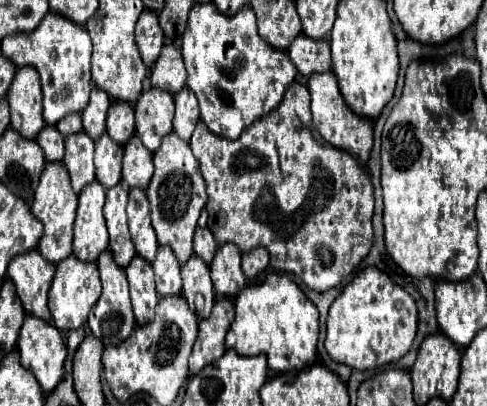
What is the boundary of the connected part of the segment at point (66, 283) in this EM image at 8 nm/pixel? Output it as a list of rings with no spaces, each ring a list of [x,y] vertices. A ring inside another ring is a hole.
[[[69,255],[67,259],[59,261],[49,289],[49,311],[51,311],[53,325],[57,325],[57,329],[61,331],[83,327],[99,295],[101,295],[101,281],[99,281],[99,269],[95,263],[79,261],[75,255]]]

